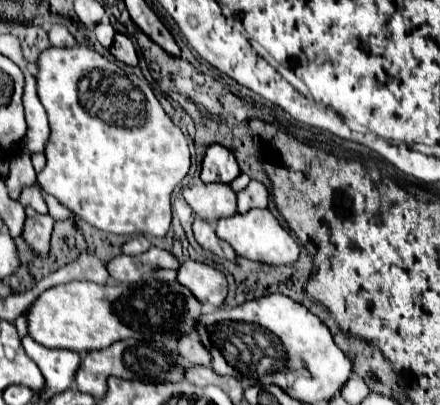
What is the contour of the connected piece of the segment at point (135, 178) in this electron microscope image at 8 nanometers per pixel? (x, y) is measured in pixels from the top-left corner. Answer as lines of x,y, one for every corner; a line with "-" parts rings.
76,45
76,47
66,47
66,49
48,47
38,57
36,89
38,89
38,97
40,97
42,105
44,105
44,109
48,113
48,121
50,121
50,139
44,145
46,165
42,169
42,175
38,175
40,187
48,195
56,197
76,217
88,221
90,225
94,225
94,227
98,227
102,231
108,231
108,233
114,233
114,235
150,235
150,237
164,237
168,233
170,221
172,221
172,213
170,213
170,193
186,177
186,173
190,169
190,151
188,151
188,141
186,141
184,133
164,113
162,105
154,97
152,87
146,83
146,79
142,75
130,73
128,67
124,67
124,65
120,67
116,61
114,63
108,61
106,57
98,55
94,49
90,49
86,45

